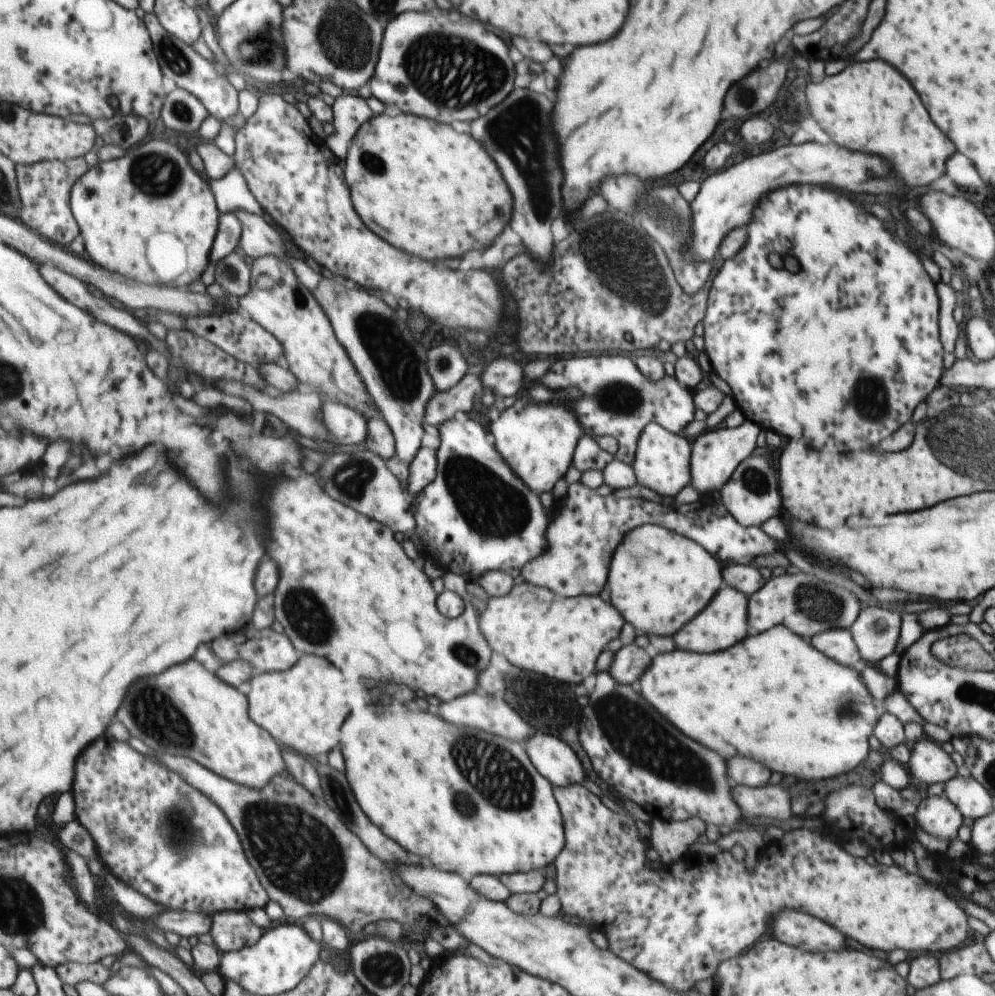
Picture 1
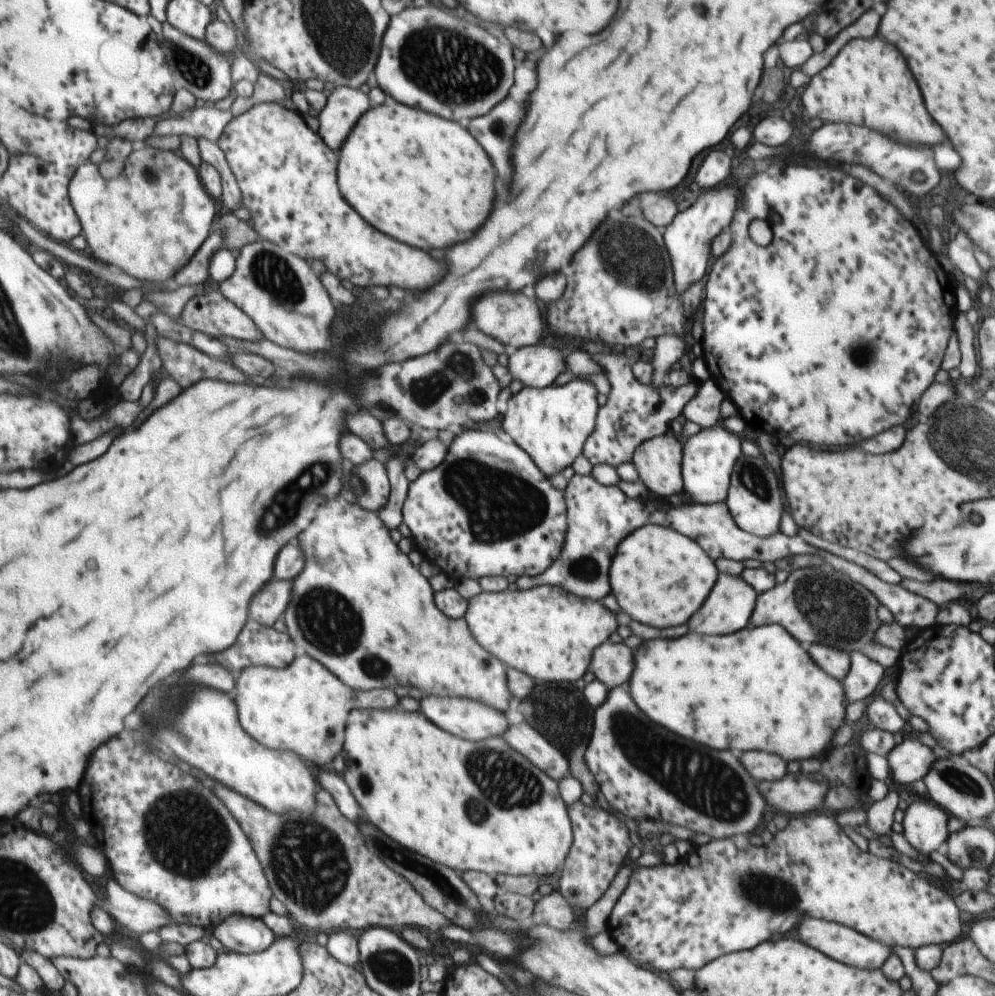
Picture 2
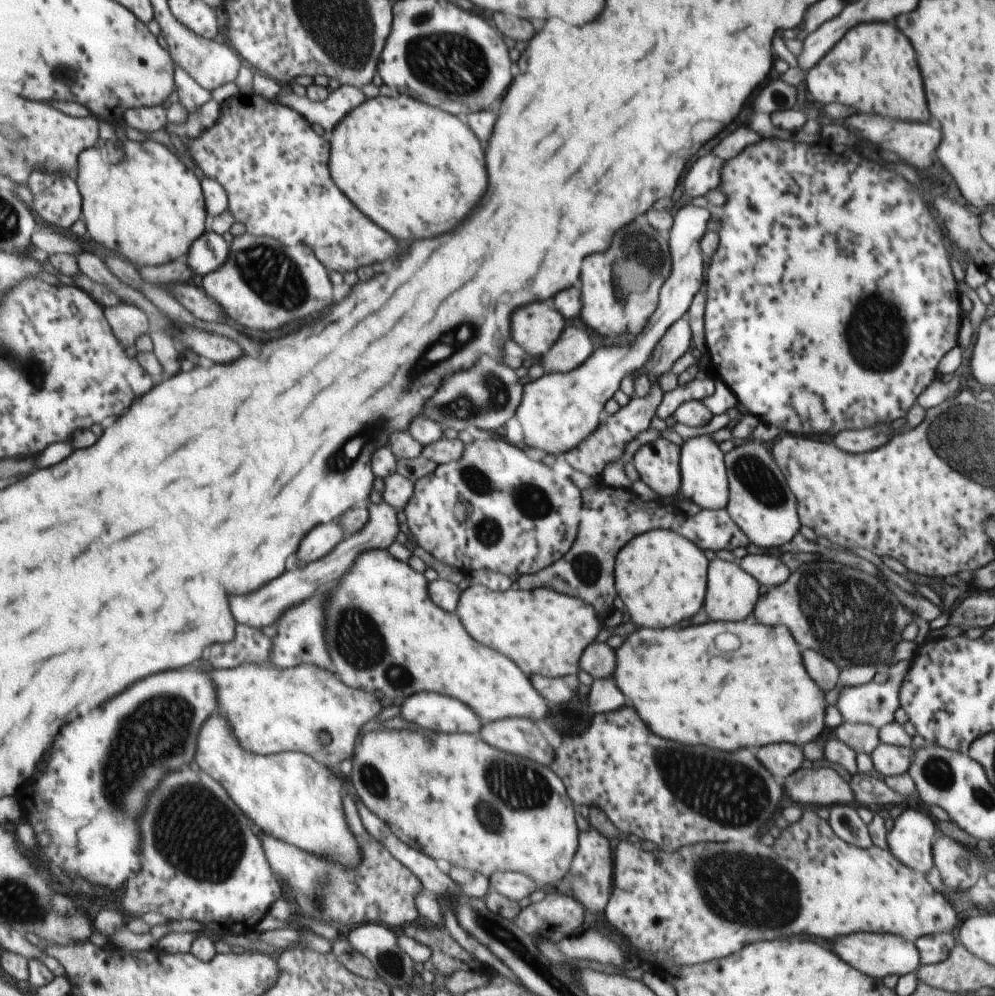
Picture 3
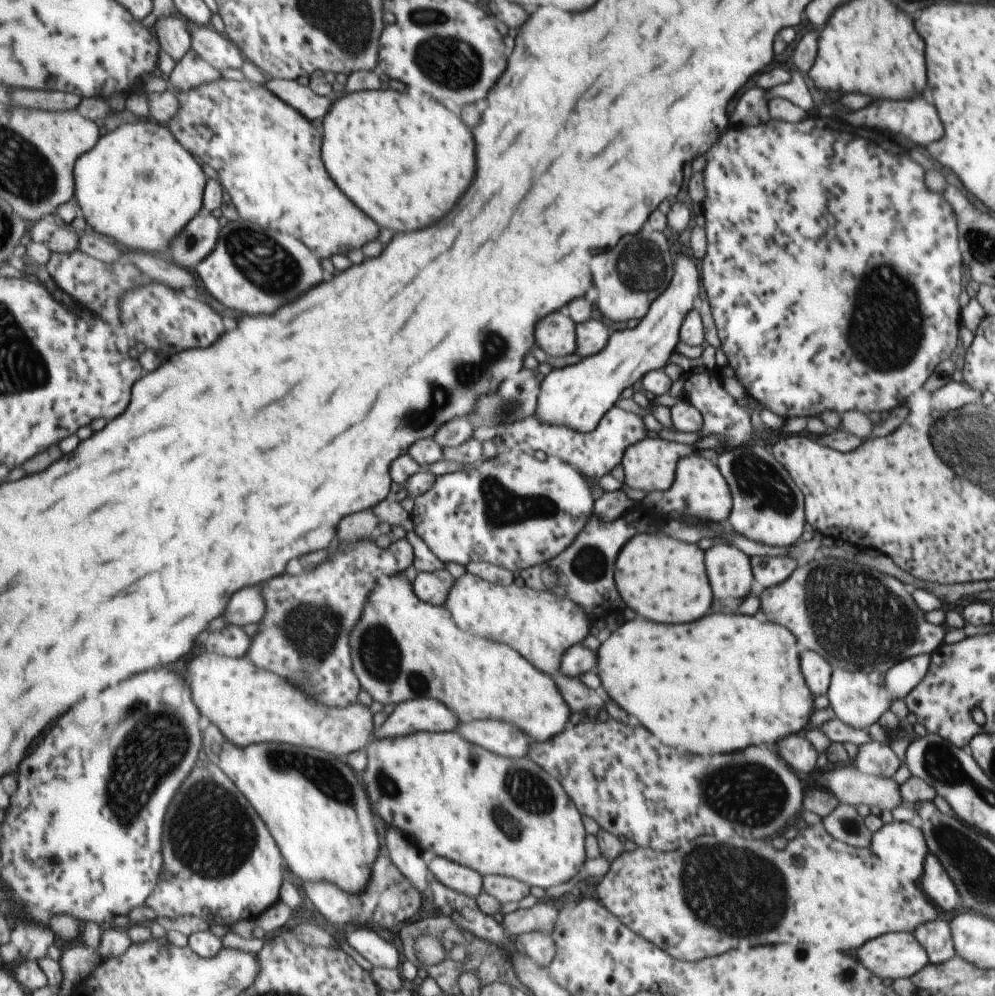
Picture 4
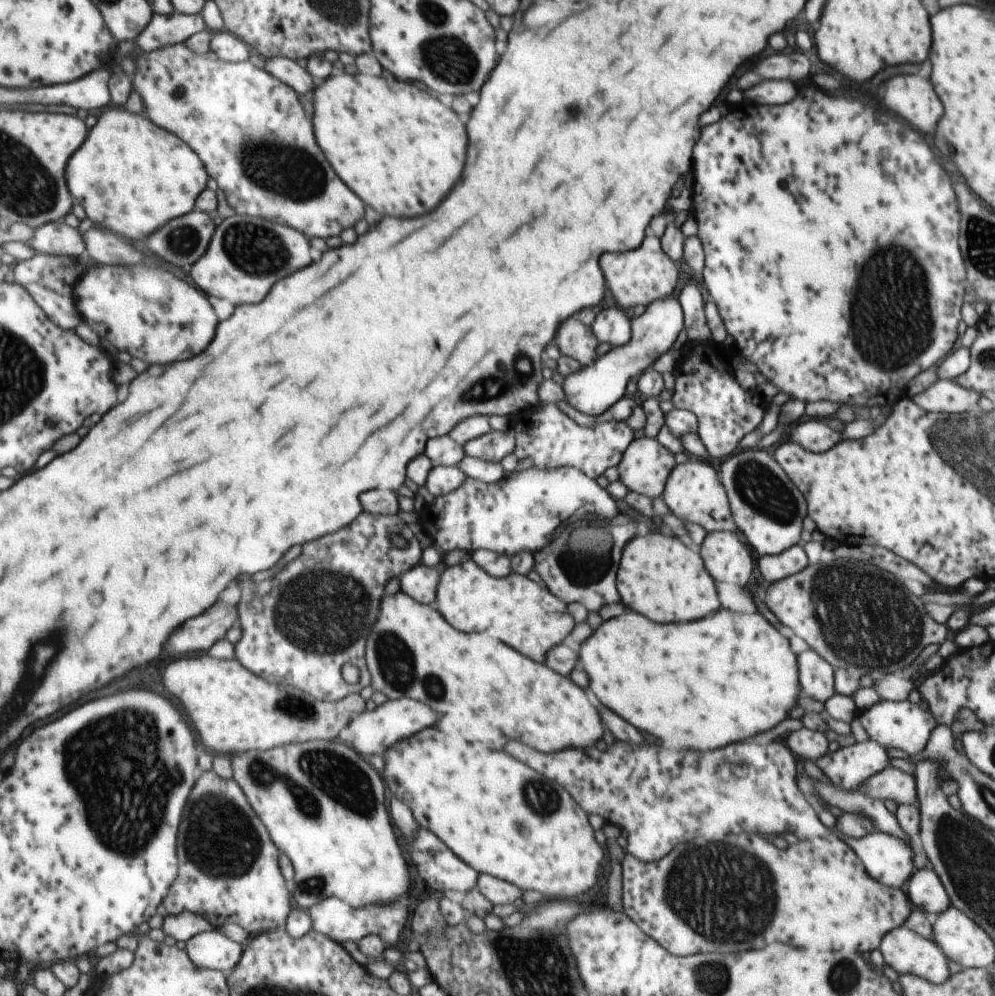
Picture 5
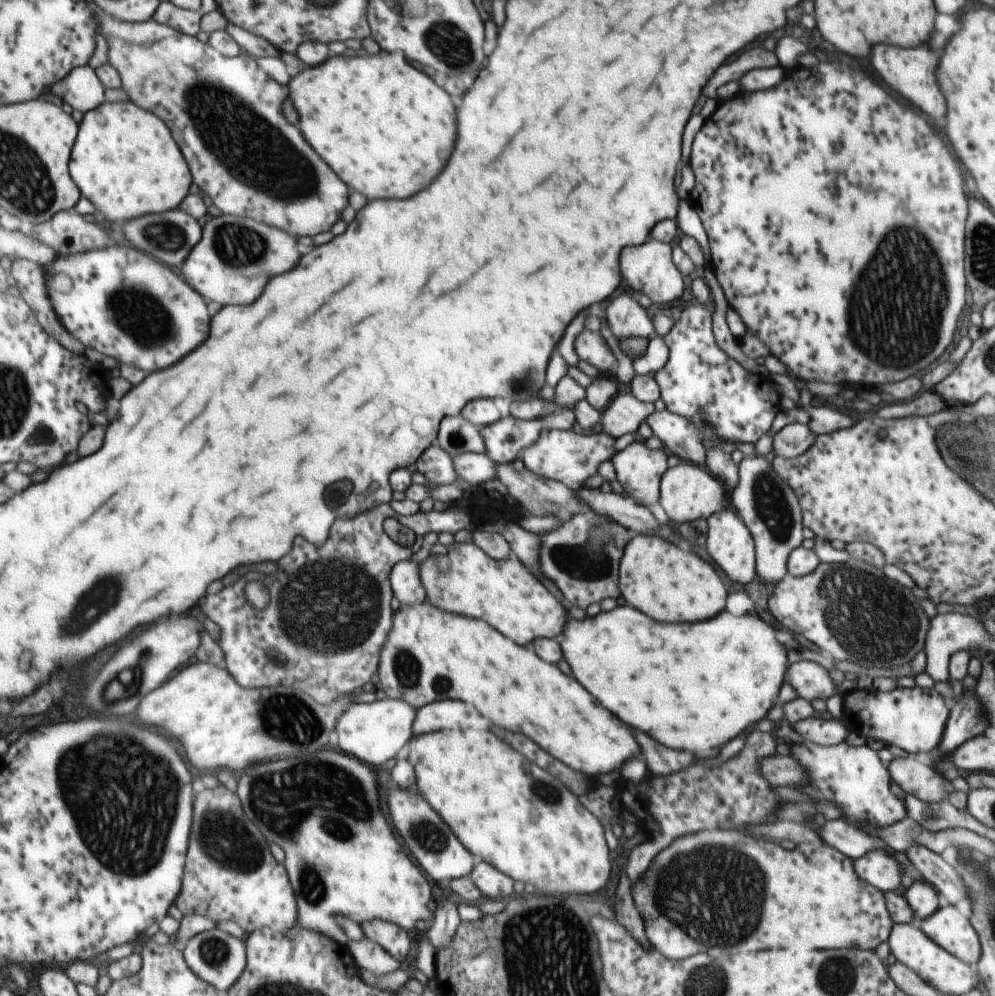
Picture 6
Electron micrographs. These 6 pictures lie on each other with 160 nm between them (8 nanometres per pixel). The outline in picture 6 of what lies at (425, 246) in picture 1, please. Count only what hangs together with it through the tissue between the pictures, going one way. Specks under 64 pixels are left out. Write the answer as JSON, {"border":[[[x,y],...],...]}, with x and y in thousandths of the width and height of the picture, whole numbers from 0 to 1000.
{"border":[[[341,56],[341,58],[333,57],[331,62],[321,66],[321,68],[310,67],[302,71],[298,78],[294,78],[290,86],[292,87],[292,98],[303,114],[303,124],[305,124],[305,133],[309,133],[309,141],[313,141],[313,147],[337,169],[337,173],[341,173],[341,177],[345,177],[345,181],[349,181],[349,185],[353,185],[353,191],[357,191],[365,195],[371,201],[375,199],[409,199],[425,189],[429,189],[439,175],[447,169],[451,155],[455,151],[457,145],[457,108],[451,100],[451,96],[439,88],[435,84],[433,78],[429,78],[427,74],[419,72],[417,68],[413,68],[411,64],[407,64],[405,58],[393,58],[393,56],[359,56],[359,58],[349,58],[349,56]]]}

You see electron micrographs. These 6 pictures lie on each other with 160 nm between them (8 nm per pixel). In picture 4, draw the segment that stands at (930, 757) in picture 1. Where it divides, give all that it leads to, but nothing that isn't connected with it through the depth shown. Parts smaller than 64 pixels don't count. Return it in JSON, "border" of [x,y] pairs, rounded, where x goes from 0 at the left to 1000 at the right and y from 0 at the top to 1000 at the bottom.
{"border":[[[875,743],[862,751],[859,763],[853,767],[869,777],[893,781],[906,766],[891,746]]]}

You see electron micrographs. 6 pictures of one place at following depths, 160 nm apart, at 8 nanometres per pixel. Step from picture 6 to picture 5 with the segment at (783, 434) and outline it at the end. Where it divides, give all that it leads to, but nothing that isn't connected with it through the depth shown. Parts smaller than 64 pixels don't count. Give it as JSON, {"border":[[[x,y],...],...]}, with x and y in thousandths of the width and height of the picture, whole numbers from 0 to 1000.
{"border":[[[823,421],[805,424],[793,434],[797,444],[818,455],[829,454],[847,442],[844,428]]]}

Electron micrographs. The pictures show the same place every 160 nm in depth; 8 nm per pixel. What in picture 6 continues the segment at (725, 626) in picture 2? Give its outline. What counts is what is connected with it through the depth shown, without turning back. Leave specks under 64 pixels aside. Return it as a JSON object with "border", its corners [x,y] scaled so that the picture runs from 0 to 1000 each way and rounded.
{"border":[[[726,511],[710,521],[708,550],[715,562],[741,586],[751,587],[760,575],[760,564],[757,564],[757,539],[750,527],[739,518],[739,514]]]}

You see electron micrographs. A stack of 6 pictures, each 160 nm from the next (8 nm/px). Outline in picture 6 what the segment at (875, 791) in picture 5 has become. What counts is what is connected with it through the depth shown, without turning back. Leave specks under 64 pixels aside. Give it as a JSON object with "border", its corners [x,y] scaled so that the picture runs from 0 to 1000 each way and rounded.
{"border":[[[916,759],[896,762],[892,769],[894,782],[910,795],[930,805],[942,805],[957,793],[957,778],[950,779],[941,775],[938,769],[929,769]]]}

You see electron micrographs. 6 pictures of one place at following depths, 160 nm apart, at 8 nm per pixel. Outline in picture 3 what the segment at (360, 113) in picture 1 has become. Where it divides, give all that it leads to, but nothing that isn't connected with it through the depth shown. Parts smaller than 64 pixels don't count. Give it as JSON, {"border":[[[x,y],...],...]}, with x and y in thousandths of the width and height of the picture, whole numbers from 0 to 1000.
{"border":[[[342,85],[329,100],[323,102],[314,101],[309,94],[306,97],[297,96],[295,93],[280,96],[280,102],[291,106],[301,116],[305,115],[315,124],[323,124],[329,138],[331,133],[334,135],[337,128],[349,118],[349,114],[367,99],[363,89],[351,85]]]}

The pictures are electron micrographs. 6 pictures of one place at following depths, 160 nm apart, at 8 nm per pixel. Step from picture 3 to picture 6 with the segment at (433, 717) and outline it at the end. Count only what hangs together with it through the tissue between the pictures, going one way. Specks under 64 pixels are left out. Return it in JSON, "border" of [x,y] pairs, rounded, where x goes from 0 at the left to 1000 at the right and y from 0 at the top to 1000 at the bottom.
{"border":[[[387,700],[373,706],[355,706],[340,723],[340,751],[371,769],[381,769],[387,763],[395,761],[397,755],[415,739],[417,721],[417,710],[403,702]]]}

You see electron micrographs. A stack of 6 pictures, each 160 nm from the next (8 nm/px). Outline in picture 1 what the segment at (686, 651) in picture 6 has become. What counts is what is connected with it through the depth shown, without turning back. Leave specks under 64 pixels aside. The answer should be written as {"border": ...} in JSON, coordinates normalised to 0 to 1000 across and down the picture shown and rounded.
{"border":[[[779,629],[761,639],[751,639],[725,659],[723,655],[690,657],[678,651],[668,657],[655,656],[655,665],[642,685],[643,696],[662,717],[666,715],[682,735],[711,747],[727,761],[757,759],[757,763],[775,771],[774,775],[803,783],[827,783],[852,776],[871,761],[872,743],[883,723],[878,700],[861,672],[825,657],[801,636]]]}

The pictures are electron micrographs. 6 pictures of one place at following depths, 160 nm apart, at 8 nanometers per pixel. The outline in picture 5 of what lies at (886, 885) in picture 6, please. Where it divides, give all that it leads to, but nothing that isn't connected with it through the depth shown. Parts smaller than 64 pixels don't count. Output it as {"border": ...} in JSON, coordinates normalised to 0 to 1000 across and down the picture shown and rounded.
{"border":[[[876,833],[862,842],[855,840],[849,842],[851,847],[854,847],[855,851],[858,851],[858,854],[862,857],[872,879],[875,879],[884,887],[892,891],[909,892],[910,886],[919,878],[918,853],[914,851],[914,847],[910,847],[906,843],[906,840],[898,840],[893,836]]]}

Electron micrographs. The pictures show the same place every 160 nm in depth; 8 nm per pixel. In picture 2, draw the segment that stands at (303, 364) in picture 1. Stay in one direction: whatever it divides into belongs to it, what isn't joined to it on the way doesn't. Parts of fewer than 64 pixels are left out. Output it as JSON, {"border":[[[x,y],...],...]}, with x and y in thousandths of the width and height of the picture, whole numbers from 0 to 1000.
{"border":[[[262,239],[258,243],[246,246],[239,257],[239,268],[236,275],[226,283],[220,285],[220,291],[244,313],[247,313],[264,333],[265,339],[280,347],[294,349],[301,353],[317,355],[329,353],[335,349],[333,345],[333,329],[337,321],[337,307],[323,285],[319,275],[313,271],[312,263],[305,258],[291,254],[269,239]]]}

